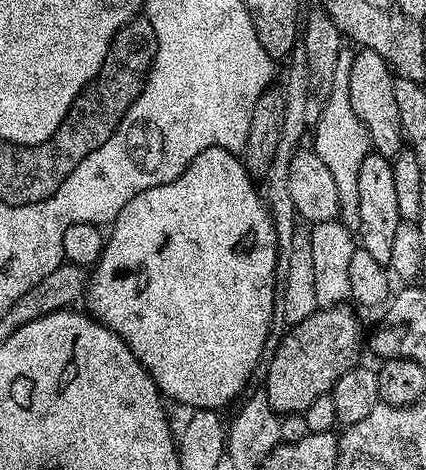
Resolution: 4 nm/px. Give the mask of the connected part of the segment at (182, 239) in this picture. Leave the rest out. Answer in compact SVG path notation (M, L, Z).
M212 146L207 148L203 152L199 152L199 156L195 156L191 160L191 164L188 168L179 175L175 180L171 180L171 184L159 184L155 188L147 188L147 192L139 192L139 196L135 196L132 200L125 205L123 212L119 212L119 216L111 224L111 229L113 231L108 231L107 237L105 239L105 247L101 253L101 259L98 260L96 266L92 267L91 273L87 278L87 289L85 292L85 297L83 299L84 305L89 305L87 307L88 313L92 317L96 318L102 326L111 328L117 333L121 339L123 339L126 344L131 348L131 352L135 352L135 356L143 364L143 368L147 368L147 372L150 376L153 377L153 382L157 385L158 390L161 391L162 395L166 399L174 398L177 402L182 402L185 406L191 406L194 411L196 410L214 410L220 411L221 406L225 406L245 385L249 382L249 377L253 374L253 369L256 366L260 367L262 365L261 353L265 347L265 341L267 336L271 332L271 326L269 326L269 321L272 320L273 314L275 318L275 302L273 306L273 285L278 285L279 282L279 251L277 249L277 233L273 227L273 221L269 215L269 207L262 195L259 193L258 187L257 190L253 187L253 182L251 179L250 171L245 169L245 163L240 157L232 150L224 150L218 146Z

